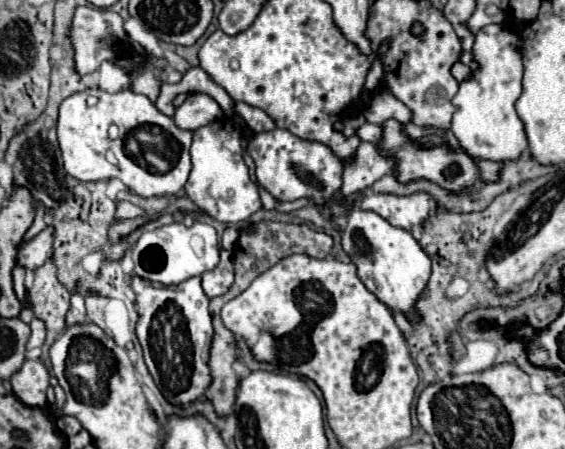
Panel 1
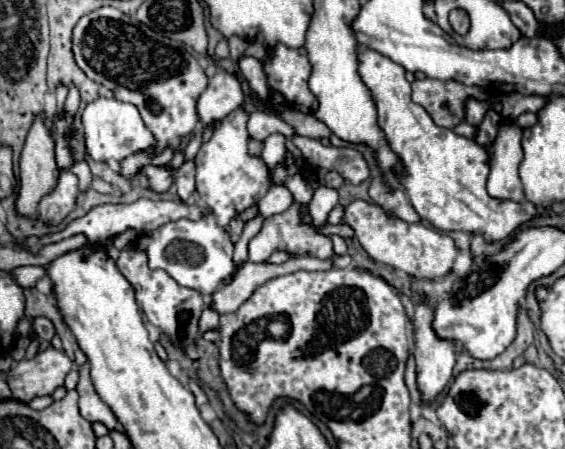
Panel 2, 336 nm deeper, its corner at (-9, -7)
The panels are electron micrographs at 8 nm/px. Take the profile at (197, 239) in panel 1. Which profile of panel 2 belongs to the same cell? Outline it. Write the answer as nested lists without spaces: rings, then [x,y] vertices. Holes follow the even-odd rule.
[[[208,212],[202,220],[176,220],[156,228],[150,234],[144,234],[138,244],[138,250],[148,254],[148,266],[152,270],[166,270],[180,286],[198,290],[202,296],[214,294],[214,290],[234,272],[232,252],[234,242],[230,234],[220,228],[214,216]]]

